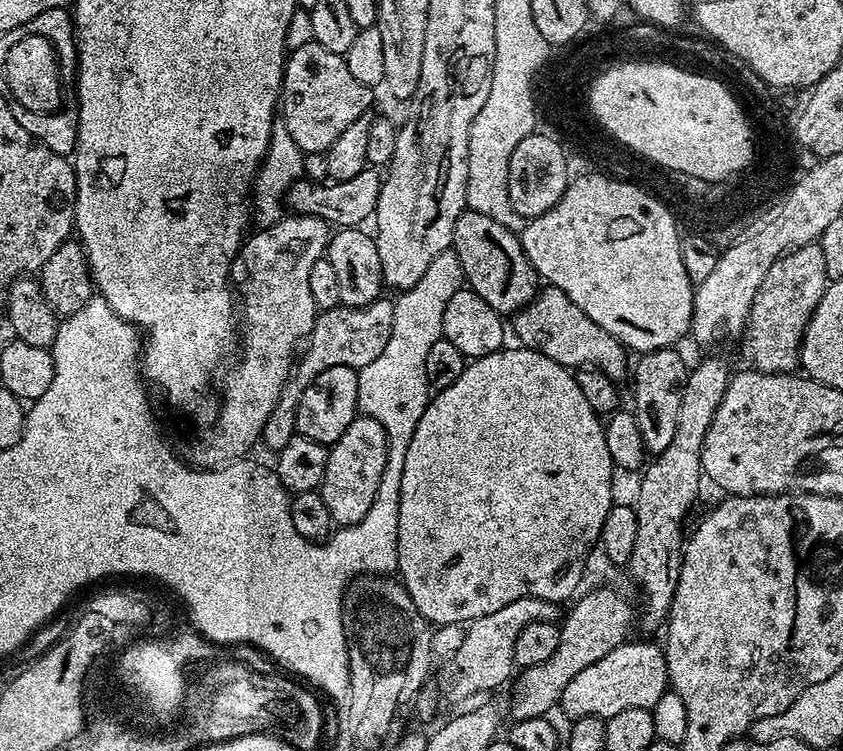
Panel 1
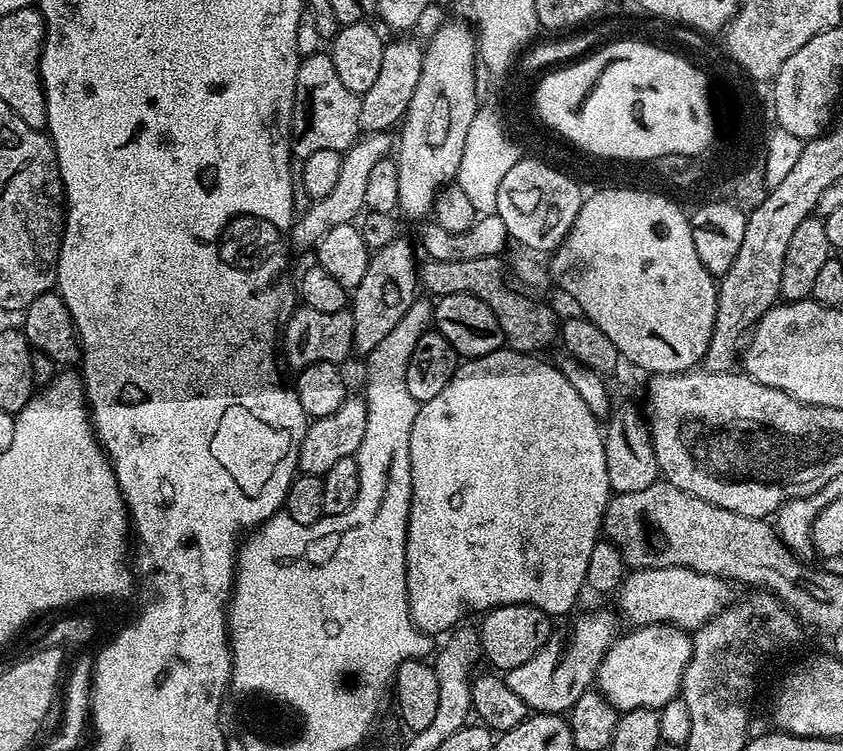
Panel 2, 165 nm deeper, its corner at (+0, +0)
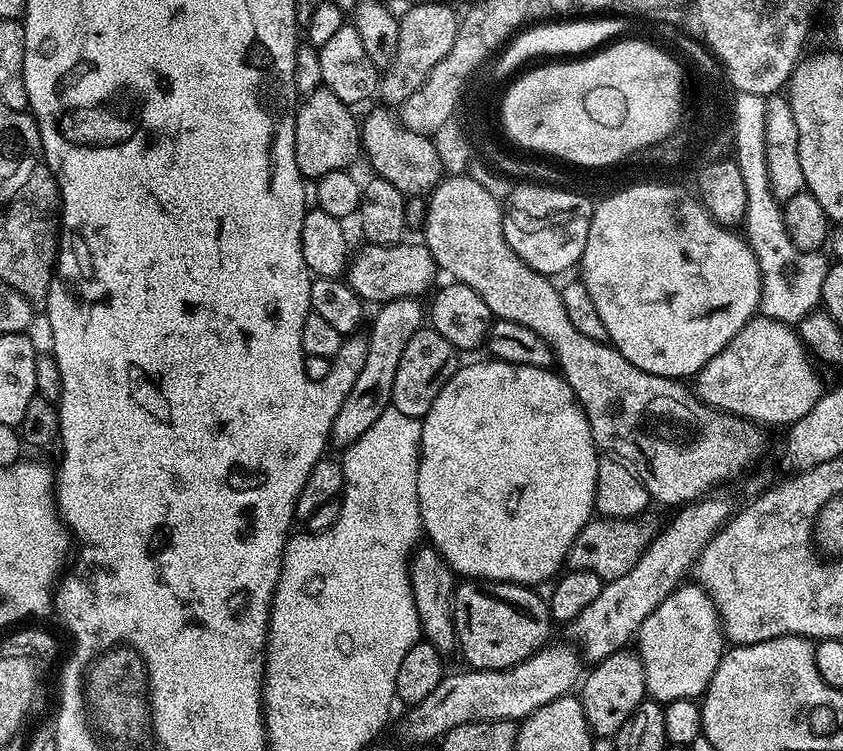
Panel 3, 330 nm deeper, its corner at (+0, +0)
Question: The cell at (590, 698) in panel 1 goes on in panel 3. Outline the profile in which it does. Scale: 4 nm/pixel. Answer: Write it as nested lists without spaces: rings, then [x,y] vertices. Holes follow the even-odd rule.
[[[681,583],[655,608],[638,633],[647,695],[657,702],[703,697],[722,655],[722,629],[716,608],[699,583],[688,583]]]

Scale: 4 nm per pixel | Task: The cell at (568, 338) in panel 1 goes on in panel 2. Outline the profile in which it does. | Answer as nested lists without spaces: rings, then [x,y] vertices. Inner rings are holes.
[[[475,256],[469,260],[462,262],[442,262],[441,260],[425,259],[418,268],[418,280],[428,292],[433,292],[433,297],[439,298],[449,296],[455,292],[462,294],[470,294],[474,298],[478,298],[482,302],[486,302],[486,306],[490,306],[490,310],[494,314],[494,318],[498,318],[498,322],[502,326],[502,334],[507,347],[512,348],[515,352],[526,352],[529,354],[539,353],[539,348],[547,346],[551,340],[555,341],[558,336],[558,319],[544,304],[539,304],[536,300],[531,300],[523,291],[515,292],[508,285],[508,280],[504,277],[504,268],[506,272],[506,264],[503,264],[500,256]]]

